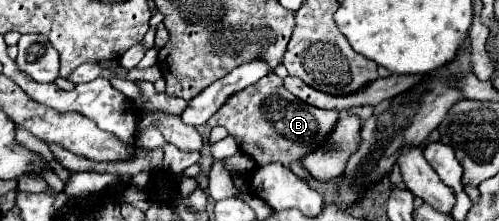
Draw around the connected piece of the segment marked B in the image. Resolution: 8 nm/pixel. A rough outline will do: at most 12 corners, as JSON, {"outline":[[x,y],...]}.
{"outline":[[267,73],[235,93],[225,127],[257,165],[299,161],[327,143],[339,111],[299,101]]}

